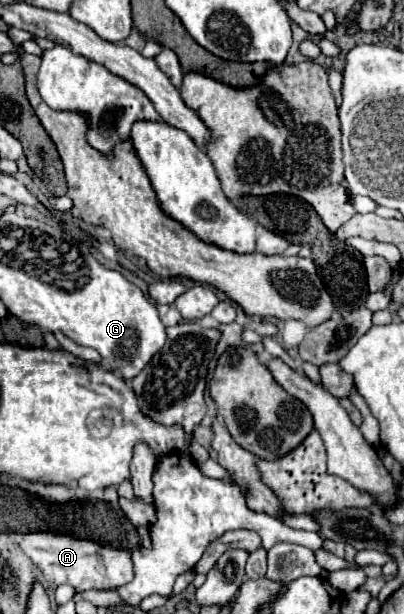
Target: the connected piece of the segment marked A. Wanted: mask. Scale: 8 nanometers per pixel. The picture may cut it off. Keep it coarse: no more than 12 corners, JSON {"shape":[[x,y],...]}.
{"shape":[[55,531],[23,553],[53,585],[105,591],[133,577],[131,551]]}

